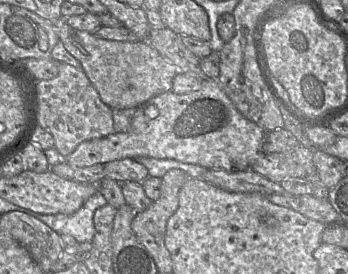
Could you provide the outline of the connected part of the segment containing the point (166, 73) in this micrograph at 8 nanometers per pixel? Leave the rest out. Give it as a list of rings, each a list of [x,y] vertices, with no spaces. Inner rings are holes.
[[[64,18],[49,20],[66,50],[80,61],[83,71],[95,87],[101,100],[112,109],[137,108],[153,96],[172,90],[172,83],[178,68],[164,58],[146,40],[111,41],[96,37],[93,33],[72,28]]]

